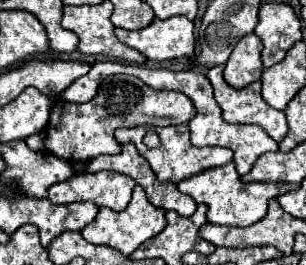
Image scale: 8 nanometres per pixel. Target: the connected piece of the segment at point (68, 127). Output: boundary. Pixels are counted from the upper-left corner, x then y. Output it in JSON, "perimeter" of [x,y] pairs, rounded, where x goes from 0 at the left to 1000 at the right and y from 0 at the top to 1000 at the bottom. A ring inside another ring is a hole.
{"perimeter":[[[376,279],[330,309],[310,370],[284,392],[219,385],[193,355],[173,362],[167,445],[147,483],[147,566],[225,611],[291,611],[330,581],[395,574],[395,543],[376,528],[389,483],[611,468],[631,438],[637,400],[598,347],[507,340],[441,287]]]}

